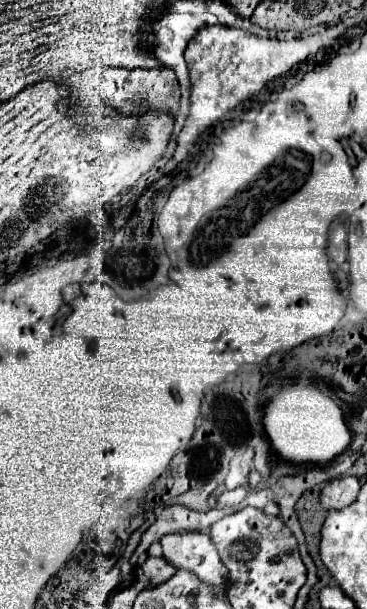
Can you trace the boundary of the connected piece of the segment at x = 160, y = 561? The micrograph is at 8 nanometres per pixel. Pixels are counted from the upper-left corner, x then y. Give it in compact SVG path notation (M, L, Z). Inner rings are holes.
M147 558L141 564L141 568L143 568L143 574L147 576L149 586L163 584L165 580L169 580L177 572L165 558Z

